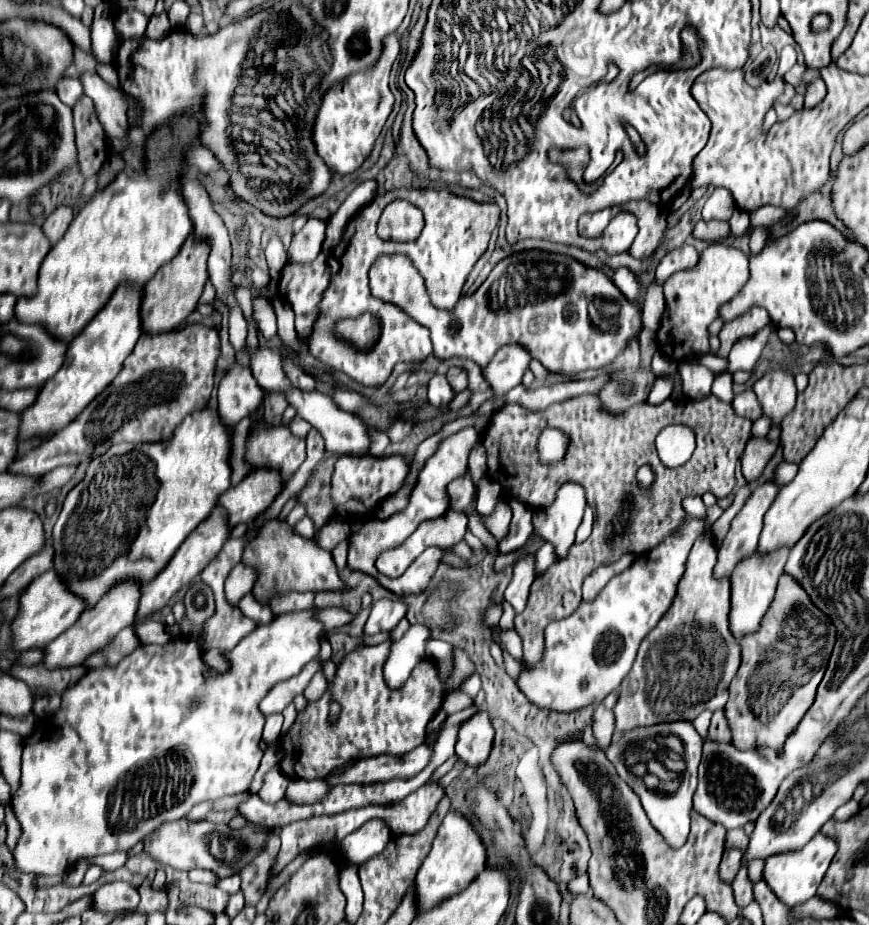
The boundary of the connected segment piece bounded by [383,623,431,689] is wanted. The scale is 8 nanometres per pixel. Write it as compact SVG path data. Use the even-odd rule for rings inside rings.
M411 625L411 629L395 643L391 643L391 651L383 665L383 677L387 679L389 689L399 689L415 665L425 659L425 645L431 639L431 631L425 625Z

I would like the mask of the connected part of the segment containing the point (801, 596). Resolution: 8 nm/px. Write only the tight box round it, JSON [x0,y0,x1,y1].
[725,573,837,749]

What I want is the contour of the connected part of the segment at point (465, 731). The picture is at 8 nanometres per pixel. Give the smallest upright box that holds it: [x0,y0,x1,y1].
[455,711,495,767]

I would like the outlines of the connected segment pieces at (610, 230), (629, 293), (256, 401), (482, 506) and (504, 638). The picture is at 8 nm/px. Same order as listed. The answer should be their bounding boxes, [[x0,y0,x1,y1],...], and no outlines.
[[601,211,637,237],[611,267,641,301],[217,363,265,427],[477,479,499,517],[490,626,523,660]]

